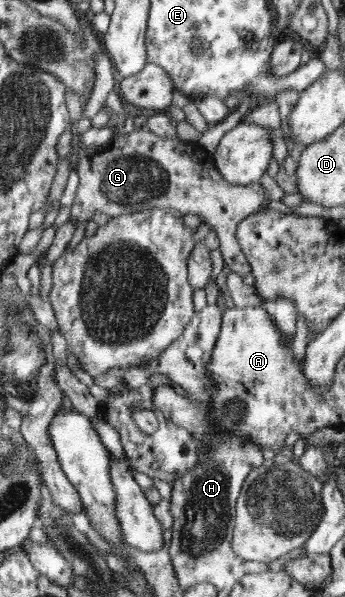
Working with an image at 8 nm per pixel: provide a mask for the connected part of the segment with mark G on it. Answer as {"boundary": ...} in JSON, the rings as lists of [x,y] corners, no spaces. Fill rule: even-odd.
{"boundary":[[[140,129],[122,133],[101,147],[89,149],[79,146],[77,161],[75,170],[79,175],[79,184],[70,213],[70,220],[76,222],[77,226],[94,218],[96,211],[104,213],[108,218],[148,209],[174,209],[184,215],[196,214],[204,223],[212,226],[218,235],[226,271],[239,274],[242,278],[251,272],[250,264],[237,241],[236,228],[244,218],[263,210],[267,195],[260,181],[248,186],[232,186],[215,169],[212,154],[207,153],[197,142],[183,142],[177,136],[172,138]]]}

